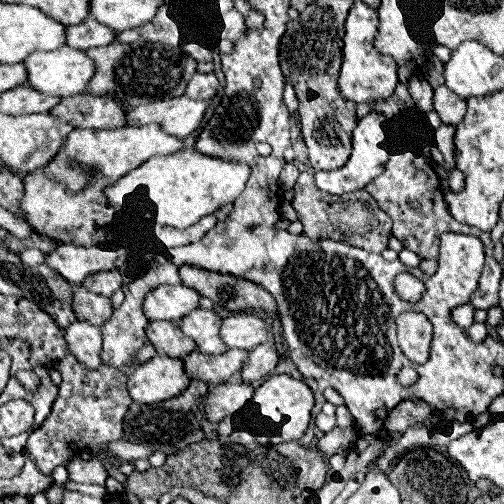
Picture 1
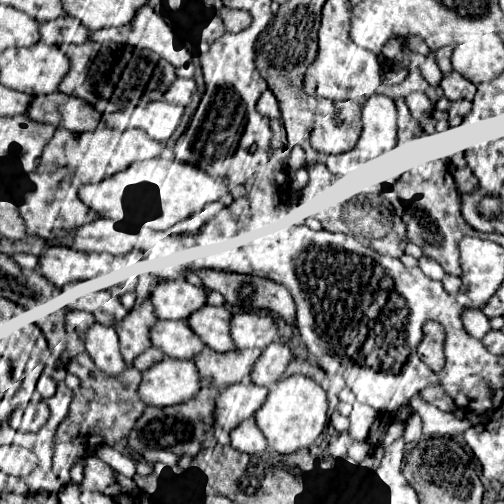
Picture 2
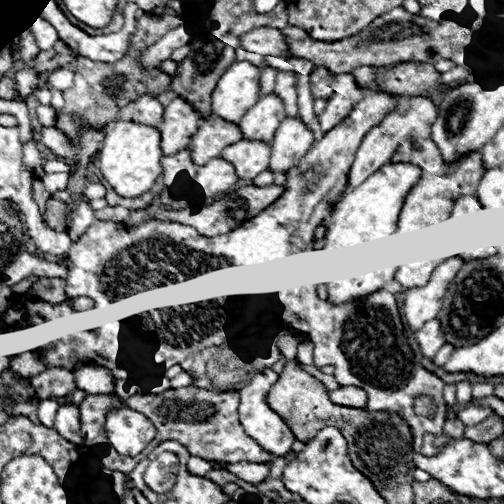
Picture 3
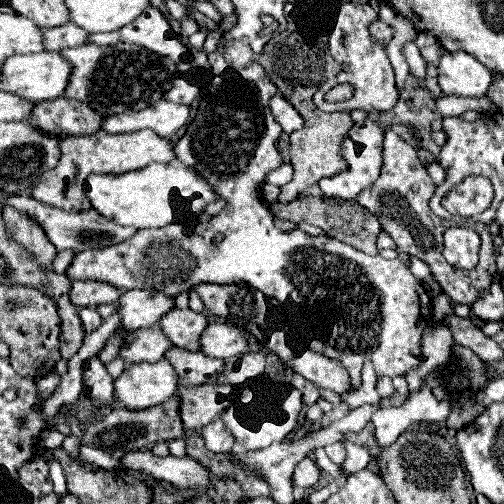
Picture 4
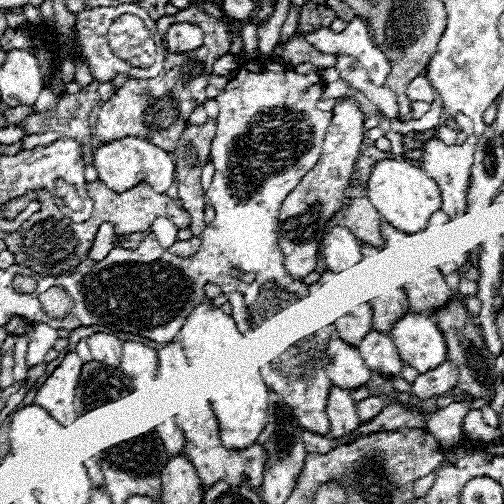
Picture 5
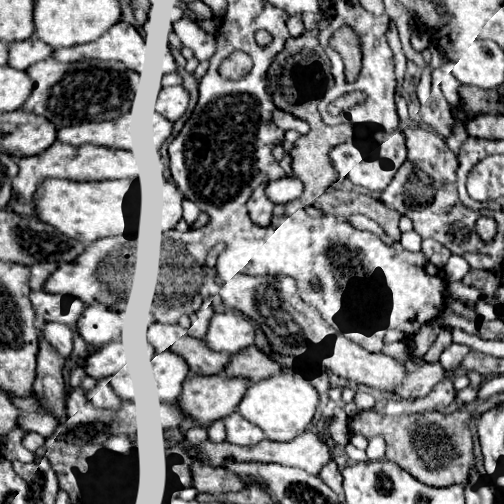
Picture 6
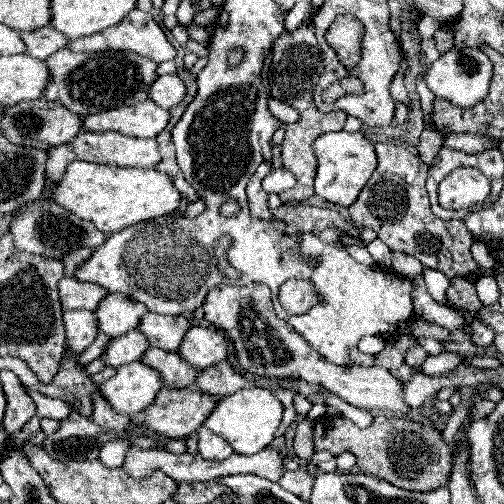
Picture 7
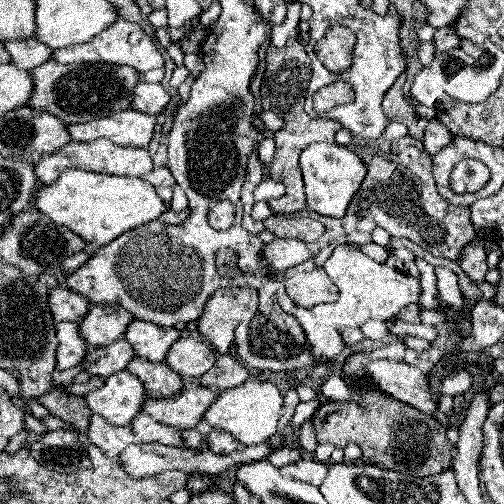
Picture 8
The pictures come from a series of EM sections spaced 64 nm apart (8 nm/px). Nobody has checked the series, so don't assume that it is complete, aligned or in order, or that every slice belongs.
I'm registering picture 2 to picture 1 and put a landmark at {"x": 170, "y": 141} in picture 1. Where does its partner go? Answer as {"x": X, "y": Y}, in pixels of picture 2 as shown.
{"x": 154, "y": 144}

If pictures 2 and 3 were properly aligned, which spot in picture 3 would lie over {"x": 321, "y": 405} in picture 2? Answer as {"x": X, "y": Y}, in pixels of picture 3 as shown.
{"x": 116, "y": 188}

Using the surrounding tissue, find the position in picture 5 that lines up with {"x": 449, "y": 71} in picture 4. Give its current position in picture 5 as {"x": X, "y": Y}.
{"x": 18, "y": 91}

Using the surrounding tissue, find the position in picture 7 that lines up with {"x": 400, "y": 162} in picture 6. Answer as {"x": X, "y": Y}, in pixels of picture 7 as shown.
{"x": 371, "y": 174}

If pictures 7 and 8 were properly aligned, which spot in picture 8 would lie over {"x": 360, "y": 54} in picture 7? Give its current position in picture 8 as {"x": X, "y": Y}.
{"x": 353, "y": 63}

